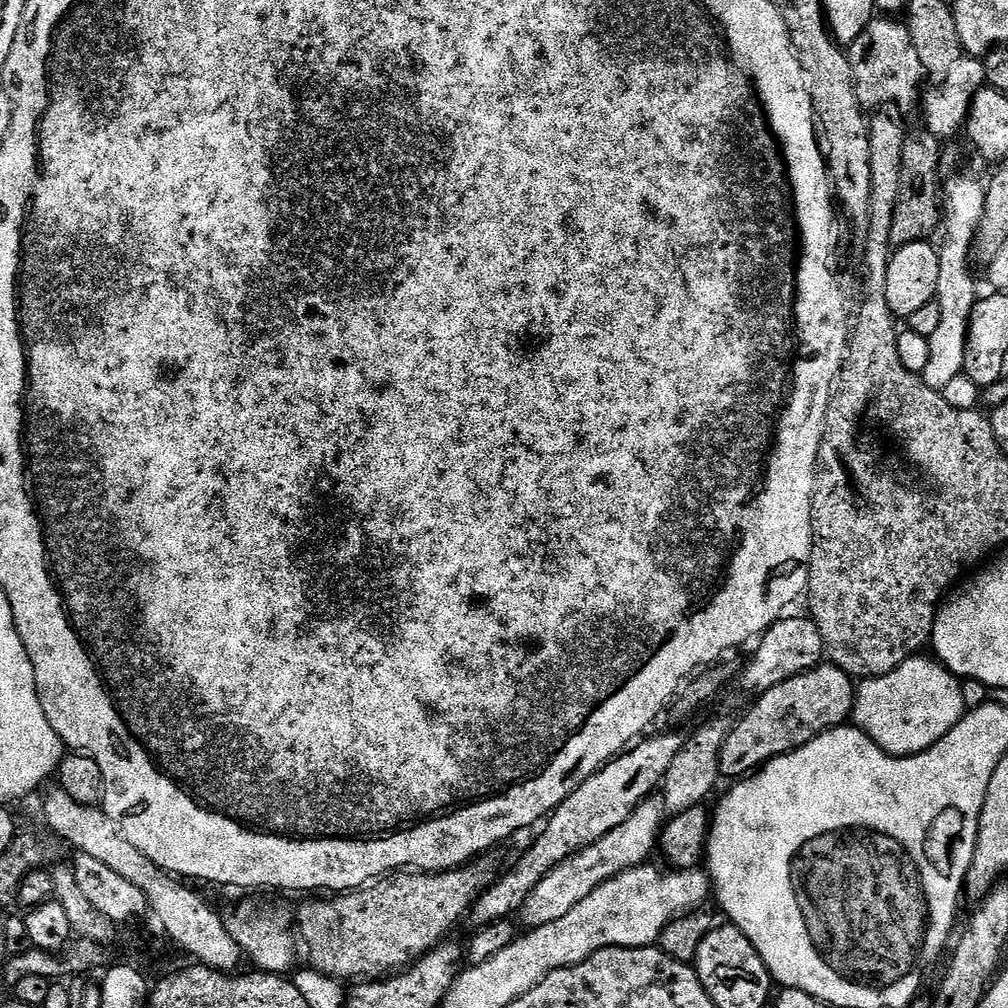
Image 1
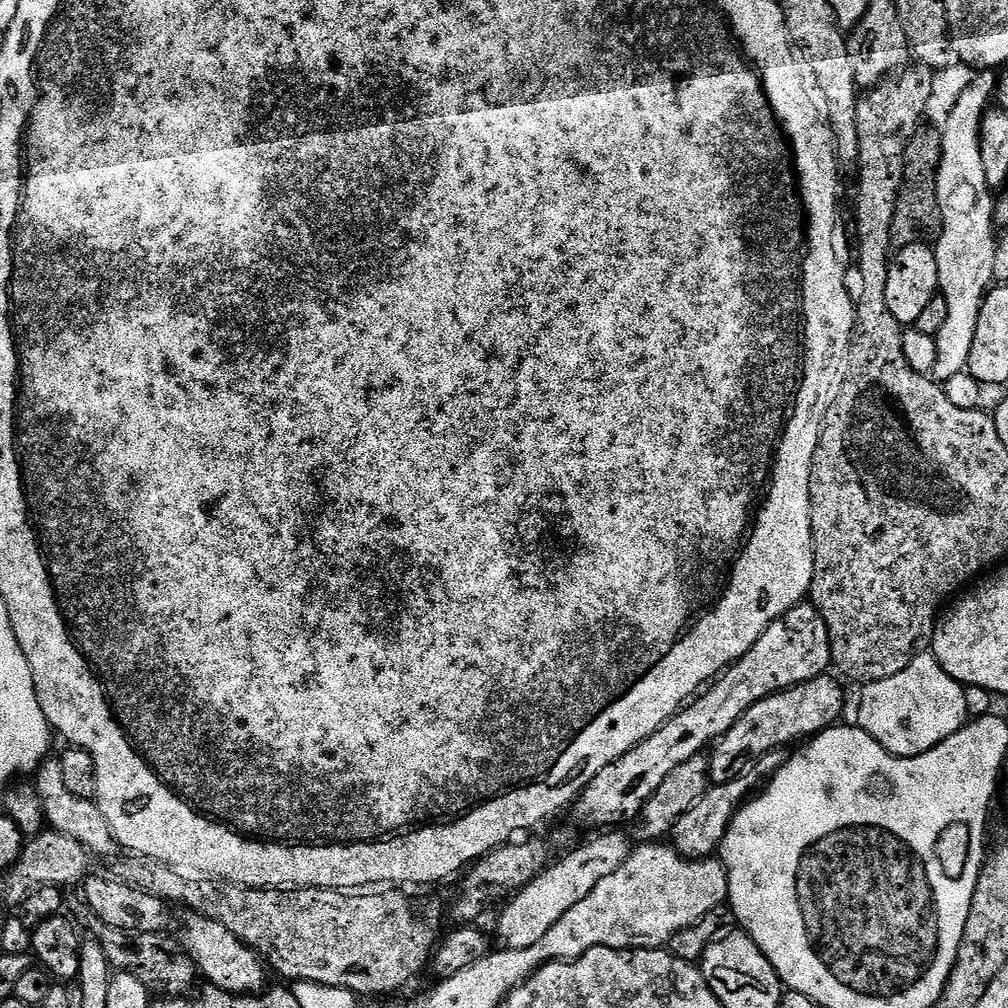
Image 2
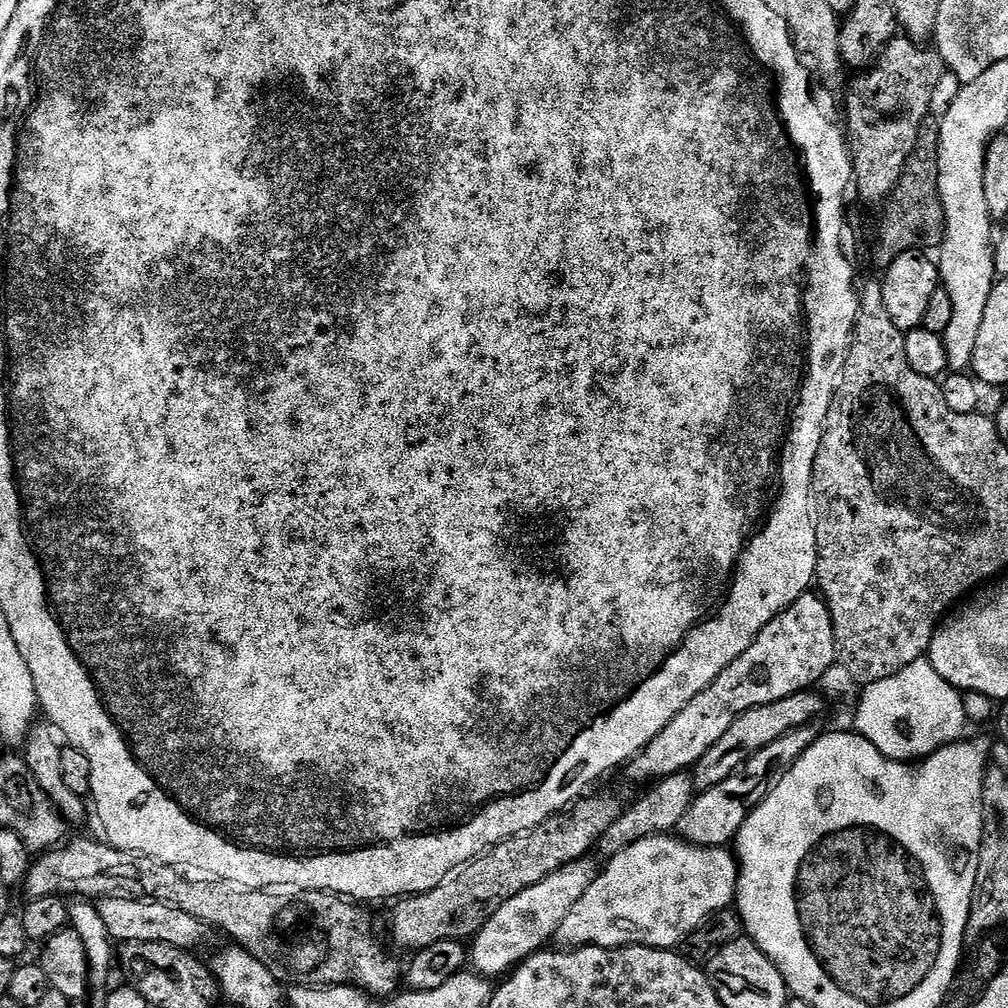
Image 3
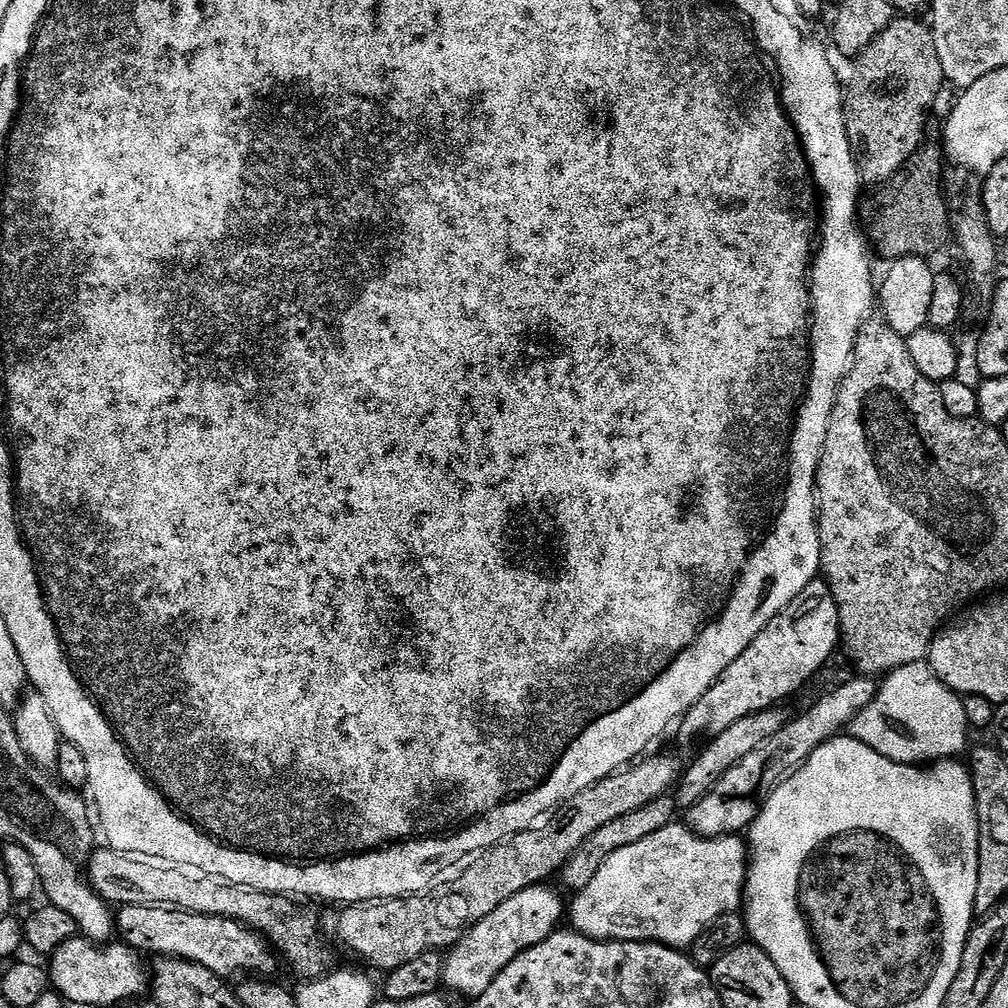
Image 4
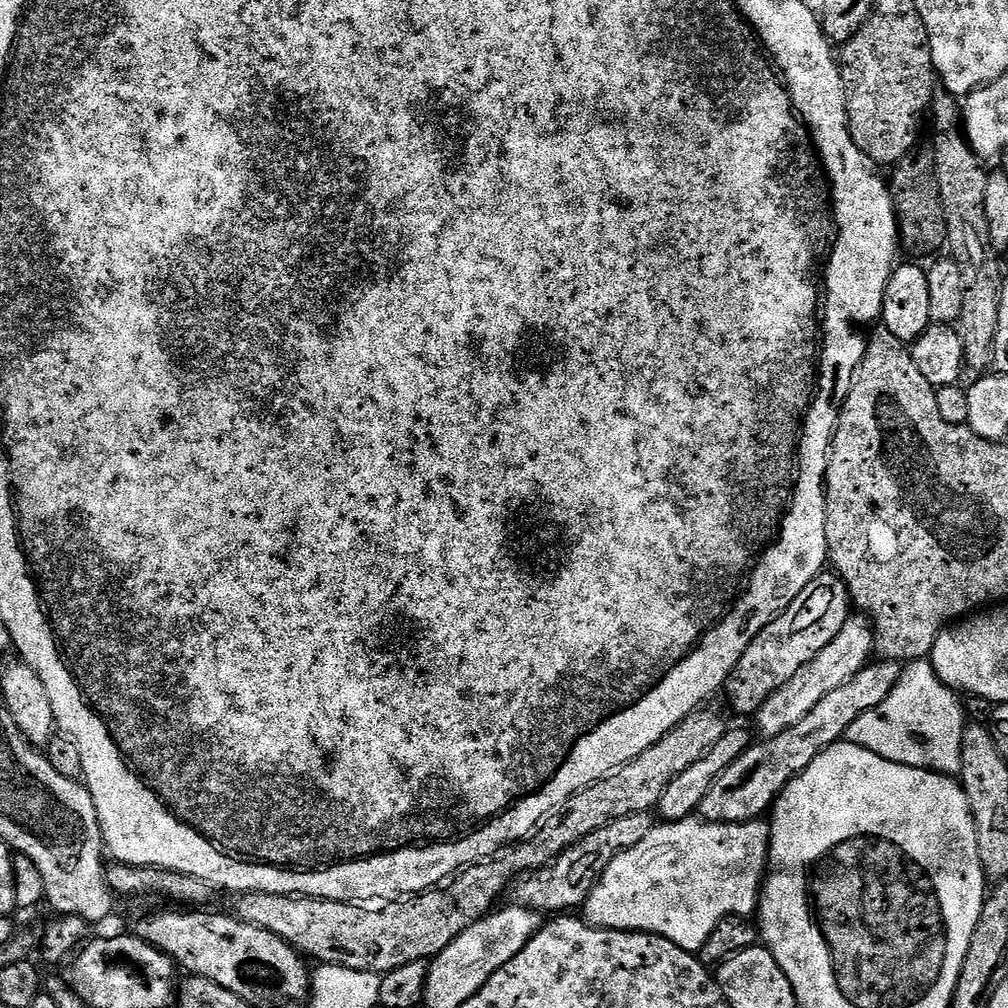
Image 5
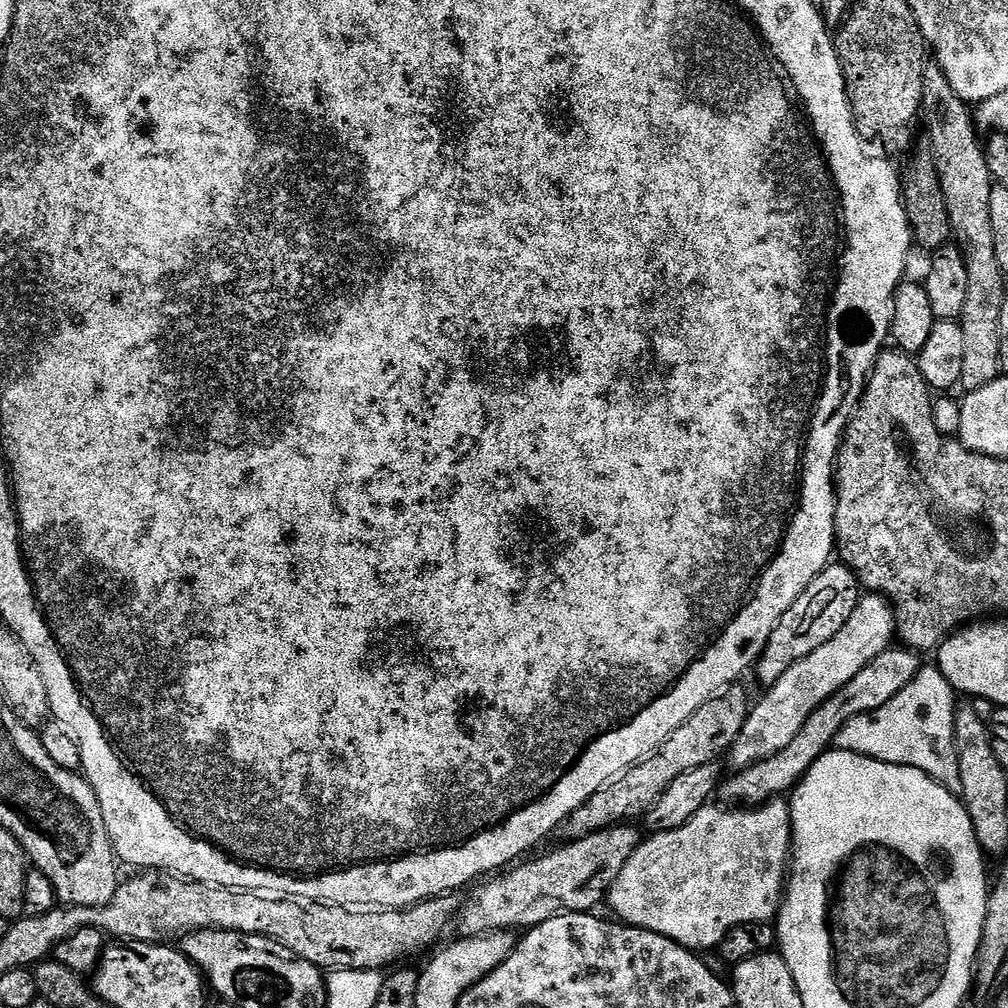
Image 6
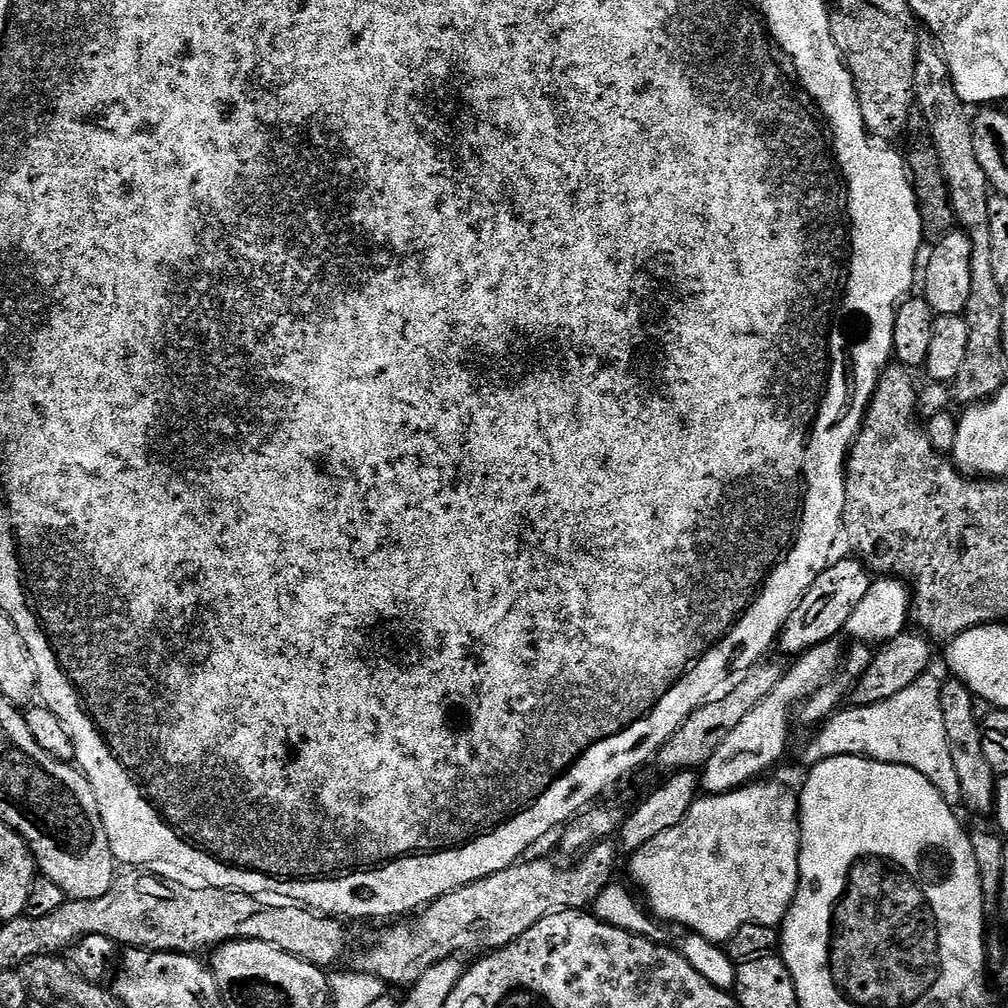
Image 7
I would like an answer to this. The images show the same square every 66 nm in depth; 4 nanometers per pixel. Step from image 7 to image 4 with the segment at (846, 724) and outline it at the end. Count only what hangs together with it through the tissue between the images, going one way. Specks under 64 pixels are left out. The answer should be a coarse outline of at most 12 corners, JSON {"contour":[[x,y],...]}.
{"contour":[[927,662],[879,683],[850,735],[894,762],[963,757],[961,693]]}

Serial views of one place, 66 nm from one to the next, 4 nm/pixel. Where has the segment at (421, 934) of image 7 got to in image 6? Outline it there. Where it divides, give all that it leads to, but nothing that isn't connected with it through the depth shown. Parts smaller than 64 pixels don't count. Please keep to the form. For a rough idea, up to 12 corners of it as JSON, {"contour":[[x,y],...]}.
{"contour":[[625,822],[481,883],[459,935],[591,913],[642,843]]}

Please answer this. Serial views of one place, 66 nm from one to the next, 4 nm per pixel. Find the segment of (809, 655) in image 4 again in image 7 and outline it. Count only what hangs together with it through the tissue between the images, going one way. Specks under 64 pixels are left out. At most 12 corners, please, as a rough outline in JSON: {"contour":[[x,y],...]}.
{"contour":[[859,559],[815,577],[784,623],[795,658],[834,640],[873,577]]}

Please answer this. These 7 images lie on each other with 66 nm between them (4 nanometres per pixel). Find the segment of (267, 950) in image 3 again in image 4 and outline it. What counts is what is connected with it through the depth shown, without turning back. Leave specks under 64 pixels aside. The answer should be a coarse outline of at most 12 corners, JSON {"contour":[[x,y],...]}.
{"contour":[[100,846],[86,879],[109,905],[224,916],[301,981],[333,971],[312,908],[198,866]]}

